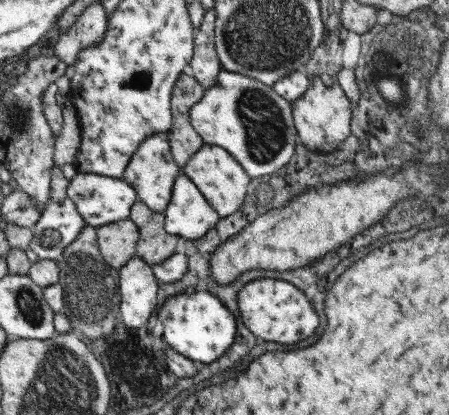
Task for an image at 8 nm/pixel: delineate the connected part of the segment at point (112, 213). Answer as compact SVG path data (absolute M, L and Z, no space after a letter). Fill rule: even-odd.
M77 172L74 178L69 180L67 195L75 204L78 213L84 218L84 222L93 227L128 219L133 204L139 200L136 190L123 178L116 179L94 173L82 174Z

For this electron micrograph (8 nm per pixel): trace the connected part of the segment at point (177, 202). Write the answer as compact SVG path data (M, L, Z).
M181 172L176 178L172 187L172 198L168 203L166 211L163 213L165 218L164 228L166 232L188 240L198 240L202 238L210 228L216 226L216 222L221 216L215 212L210 203L204 198L204 195L198 190L198 187L190 180L188 175Z

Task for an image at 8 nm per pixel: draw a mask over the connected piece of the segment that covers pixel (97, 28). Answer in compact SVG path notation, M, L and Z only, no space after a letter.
M101 3L92 4L59 36L56 45L52 44L48 51L56 54L69 68L74 67L78 60L78 52L104 42L106 28L108 20L104 8Z

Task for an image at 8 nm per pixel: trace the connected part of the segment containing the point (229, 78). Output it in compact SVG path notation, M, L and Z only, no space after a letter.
M222 70L217 83L189 112L194 130L208 144L225 148L250 178L266 176L288 164L296 152L296 127L291 103L271 86L248 76Z

